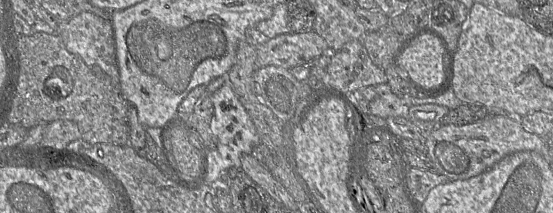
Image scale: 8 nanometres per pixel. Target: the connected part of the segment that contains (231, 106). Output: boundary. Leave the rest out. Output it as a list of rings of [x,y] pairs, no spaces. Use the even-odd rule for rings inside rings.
[[[225,83],[211,94],[214,113],[210,124],[213,134],[214,149],[206,149],[208,160],[207,185],[211,185],[219,174],[227,169],[240,169],[242,154],[252,154],[260,143],[255,125],[229,83]]]

